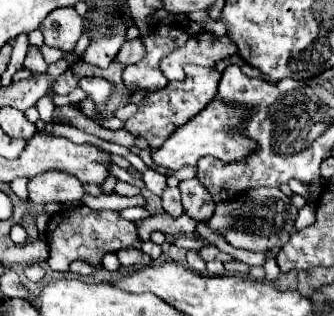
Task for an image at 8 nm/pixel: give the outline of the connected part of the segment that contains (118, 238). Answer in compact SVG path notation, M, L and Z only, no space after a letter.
M86 205L54 213L48 221L46 239L50 247L48 265L54 271L68 271L74 259L100 265L104 253L116 253L124 247L138 247L138 249L142 247L142 241L138 237L138 227L134 221L122 219L118 211L94 211Z

